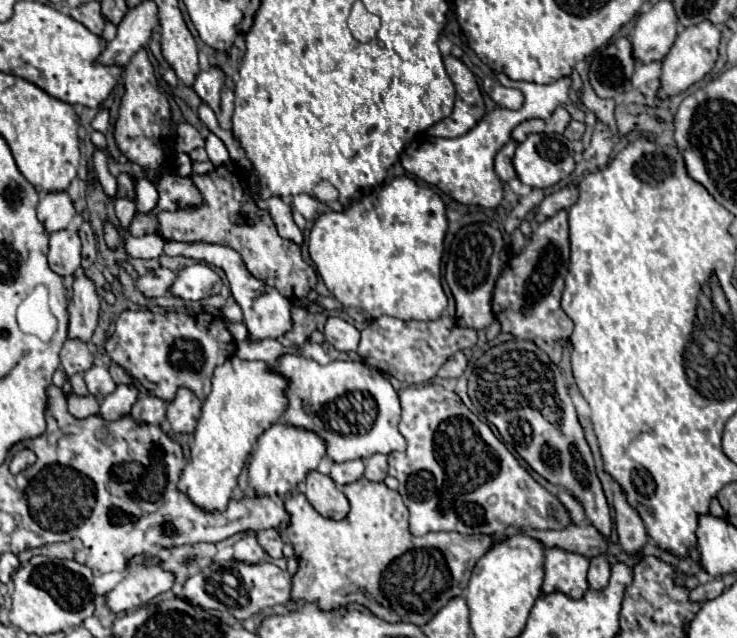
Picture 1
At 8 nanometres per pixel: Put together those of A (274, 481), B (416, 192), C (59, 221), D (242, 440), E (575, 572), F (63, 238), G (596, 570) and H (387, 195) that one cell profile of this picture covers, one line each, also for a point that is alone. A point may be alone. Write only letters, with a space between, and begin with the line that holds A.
A
B H
C
D
E
F
G

